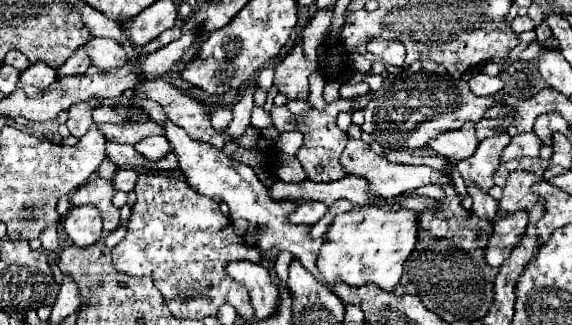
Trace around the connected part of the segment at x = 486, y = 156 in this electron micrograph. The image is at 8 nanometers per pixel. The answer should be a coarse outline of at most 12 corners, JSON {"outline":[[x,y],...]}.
{"outline":[[511,136],[485,138],[469,160],[455,162],[467,186],[485,192]]}

